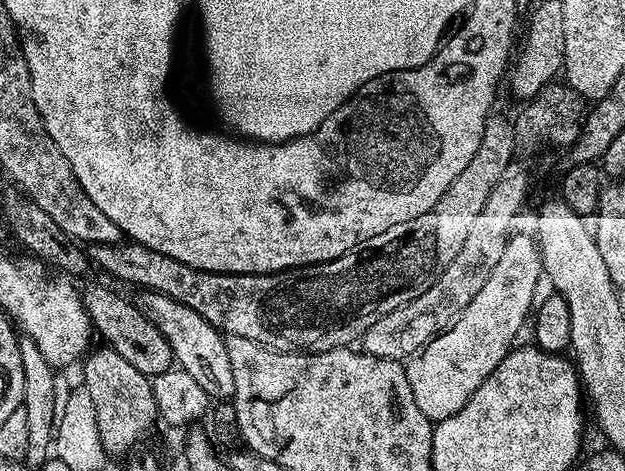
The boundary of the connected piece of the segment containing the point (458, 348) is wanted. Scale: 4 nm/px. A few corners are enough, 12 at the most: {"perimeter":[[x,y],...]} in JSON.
{"perimeter":[[512,235],[450,329],[406,361],[417,410],[457,414],[497,370],[543,277]]}

